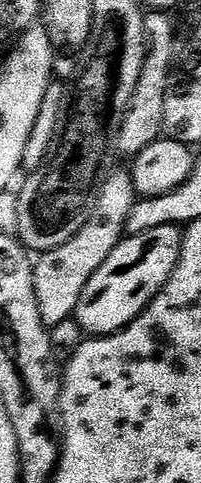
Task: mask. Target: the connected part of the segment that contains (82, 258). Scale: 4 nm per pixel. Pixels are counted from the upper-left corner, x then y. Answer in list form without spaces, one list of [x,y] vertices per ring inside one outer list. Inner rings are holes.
[[[114,174],[109,176],[99,194],[97,209],[91,214],[91,218],[85,223],[83,230],[79,230],[79,234],[75,234],[70,240],[63,242],[63,246],[55,246],[55,250],[40,253],[36,257],[33,266],[35,294],[39,302],[39,314],[43,318],[45,325],[58,324],[70,319],[76,313],[79,306],[79,298],[83,294],[87,282],[91,282],[91,274],[95,274],[95,270],[99,270],[99,266],[103,266],[103,262],[107,262],[111,250],[115,250],[115,246],[119,246],[119,242],[125,239],[129,226],[129,215],[138,199],[132,175],[125,174],[125,176],[120,176],[120,174]]]

